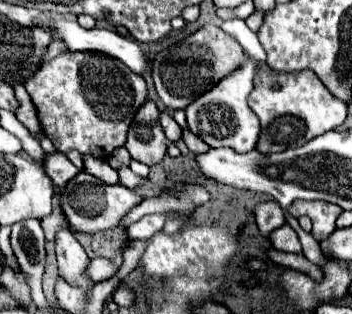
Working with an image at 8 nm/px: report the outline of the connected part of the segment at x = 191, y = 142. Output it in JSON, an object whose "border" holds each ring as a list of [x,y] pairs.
{"border":[[[187,127],[182,131],[182,139],[194,155],[207,152],[211,147],[195,136]]]}

